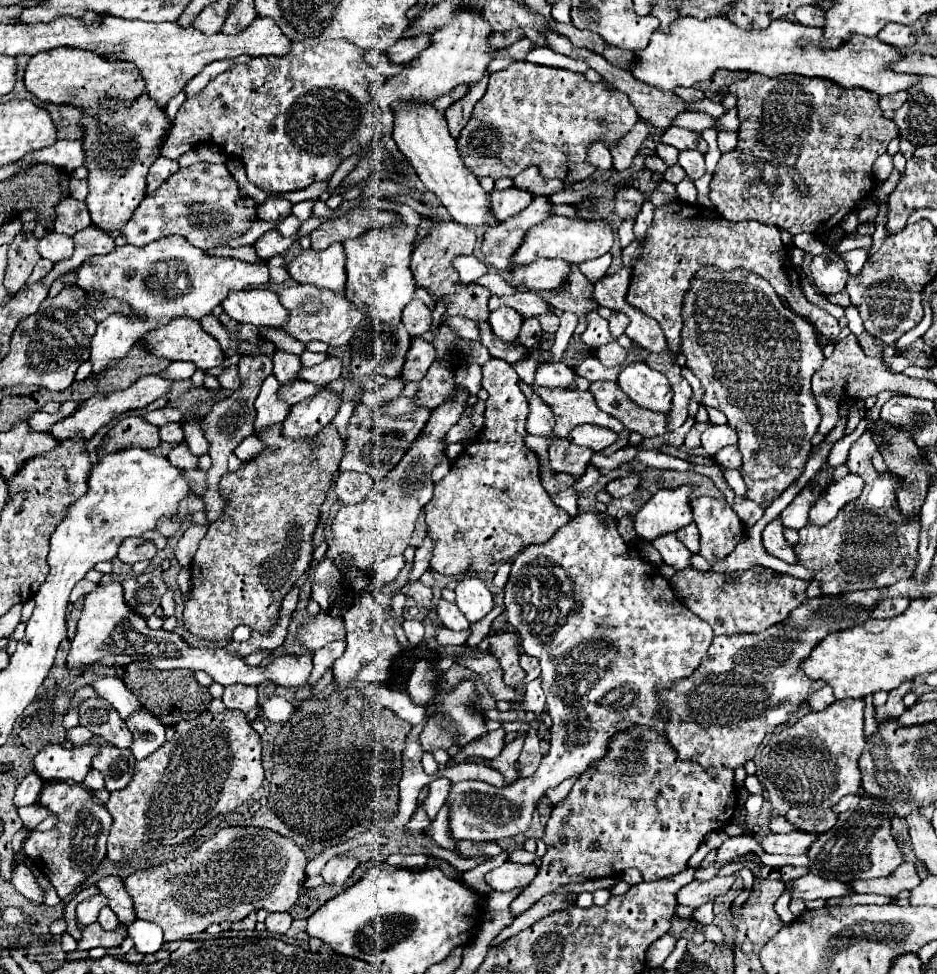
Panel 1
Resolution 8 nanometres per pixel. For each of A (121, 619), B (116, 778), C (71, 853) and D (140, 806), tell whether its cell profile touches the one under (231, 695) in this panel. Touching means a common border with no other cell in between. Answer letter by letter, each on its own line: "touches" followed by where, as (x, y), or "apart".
A: touches (243, 684)
B: apart
C: apart
D: touches (236, 709)

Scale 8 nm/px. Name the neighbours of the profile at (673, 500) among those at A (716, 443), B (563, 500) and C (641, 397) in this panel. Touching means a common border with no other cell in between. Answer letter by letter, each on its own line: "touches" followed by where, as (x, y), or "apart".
A: apart
B: apart
C: apart

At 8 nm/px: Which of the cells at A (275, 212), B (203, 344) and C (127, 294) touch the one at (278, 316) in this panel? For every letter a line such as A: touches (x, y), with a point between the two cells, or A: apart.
A: apart
B: apart
C: touches (238, 290)

